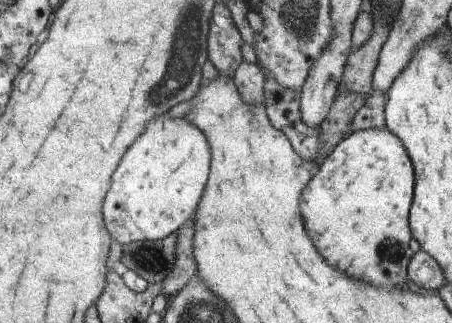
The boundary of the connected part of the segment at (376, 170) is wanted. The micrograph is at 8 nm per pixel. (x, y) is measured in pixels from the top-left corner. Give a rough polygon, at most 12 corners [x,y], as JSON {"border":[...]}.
{"border":[[388,128],[345,136],[301,212],[319,252],[407,282],[416,172]]}

